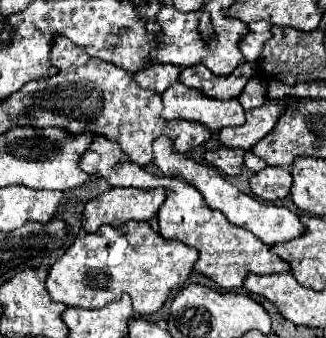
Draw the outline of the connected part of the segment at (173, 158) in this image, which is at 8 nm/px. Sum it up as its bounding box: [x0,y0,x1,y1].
[154,137,304,245]

